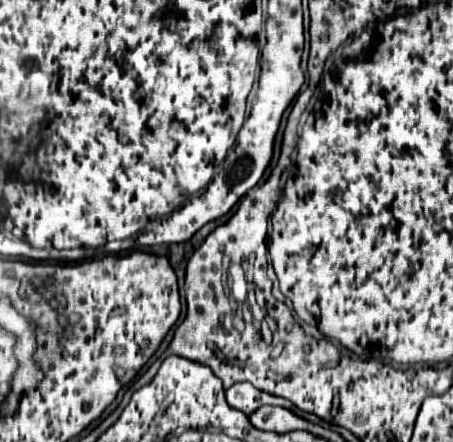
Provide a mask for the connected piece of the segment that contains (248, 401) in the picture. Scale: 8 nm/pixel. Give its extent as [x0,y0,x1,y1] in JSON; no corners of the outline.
[226,381,298,415]

